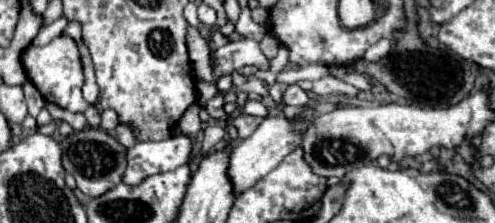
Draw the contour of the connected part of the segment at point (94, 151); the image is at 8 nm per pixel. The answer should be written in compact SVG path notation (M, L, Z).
M85 126L81 132L73 132L67 138L63 138L61 150L63 150L63 168L69 174L73 174L73 178L77 180L77 188L85 196L99 198L121 182L121 176L125 172L125 146L121 146L115 136L99 128Z

